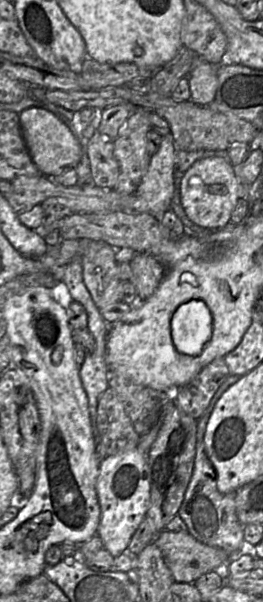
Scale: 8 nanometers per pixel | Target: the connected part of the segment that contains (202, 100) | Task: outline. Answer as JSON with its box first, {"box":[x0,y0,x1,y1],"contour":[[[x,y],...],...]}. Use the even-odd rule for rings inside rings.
{"box":[188,61,218,106],"contour":[[[205,61],[190,71],[188,75],[190,101],[204,106],[214,100],[218,84],[218,66]]]}

